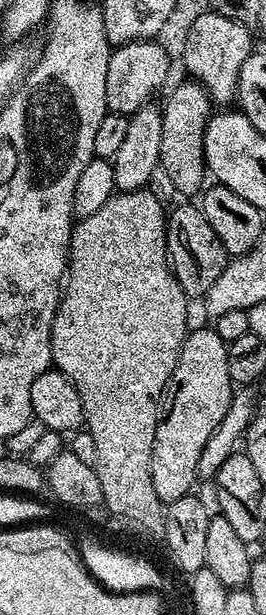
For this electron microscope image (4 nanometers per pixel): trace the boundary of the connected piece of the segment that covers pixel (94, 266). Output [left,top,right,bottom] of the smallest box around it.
[51,189,190,531]

